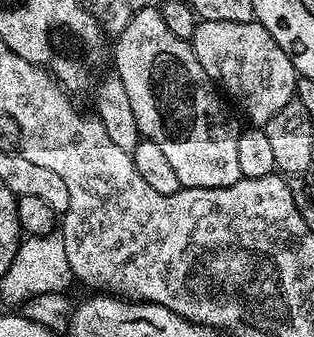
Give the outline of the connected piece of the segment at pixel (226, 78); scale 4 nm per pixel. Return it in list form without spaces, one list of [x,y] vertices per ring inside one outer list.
[[[200,21],[190,44],[194,55],[198,55],[198,63],[202,63],[202,71],[210,75],[210,79],[231,98],[234,105],[236,100],[235,108],[240,108],[252,120],[249,122],[253,126],[262,127],[274,119],[274,115],[278,115],[286,103],[294,100],[298,76],[294,63],[286,51],[274,43],[270,31],[266,31],[266,27],[262,27],[259,21]]]

